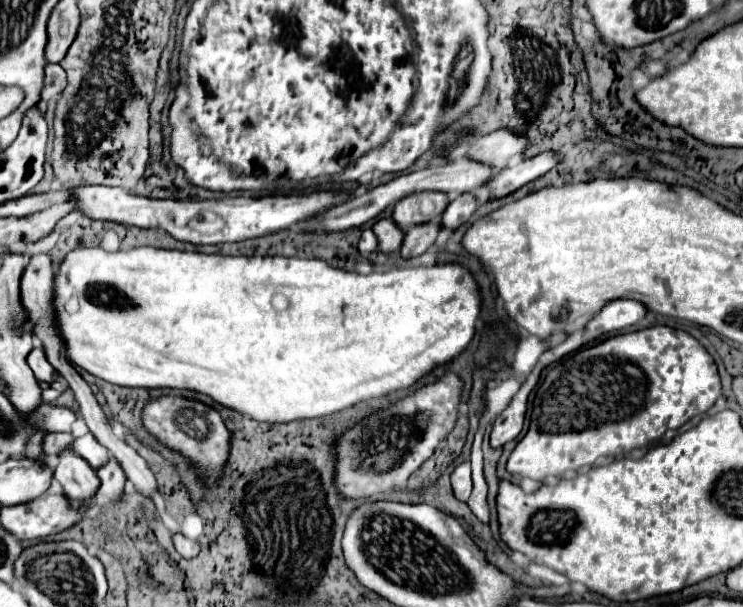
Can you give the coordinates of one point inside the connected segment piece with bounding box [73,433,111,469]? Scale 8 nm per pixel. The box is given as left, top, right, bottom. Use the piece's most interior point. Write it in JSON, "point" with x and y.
{"point":[88,447]}

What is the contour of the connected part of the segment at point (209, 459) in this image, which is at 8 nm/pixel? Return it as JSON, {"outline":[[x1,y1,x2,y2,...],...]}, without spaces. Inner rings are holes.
{"outline":[[161,397,161,399,151,399,145,405,143,423,161,443,181,451,183,455,199,463,201,469,209,475,209,481,217,481,221,477,225,459,229,457,229,431,217,411,191,399]]}

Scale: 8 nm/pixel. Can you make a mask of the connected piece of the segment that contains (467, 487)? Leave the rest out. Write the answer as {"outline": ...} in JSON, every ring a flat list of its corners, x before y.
{"outline":[[463,461,453,469,451,487,459,501,469,499,469,493,471,493,471,465,469,465,469,461]]}

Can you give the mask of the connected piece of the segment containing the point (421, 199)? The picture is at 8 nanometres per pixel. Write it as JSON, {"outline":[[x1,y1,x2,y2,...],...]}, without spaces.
{"outline":[[431,191,415,193,415,195,401,199,393,207,391,217,397,223,397,227,401,227,405,231,411,225,435,221,445,211,447,205,449,205,449,195,445,195,445,193,431,193]]}

